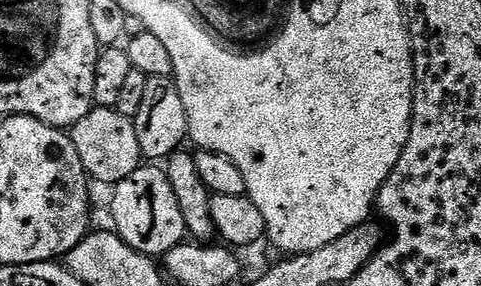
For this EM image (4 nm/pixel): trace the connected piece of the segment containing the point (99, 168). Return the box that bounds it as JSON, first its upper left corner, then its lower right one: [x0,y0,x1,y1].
[68,107,143,187]

